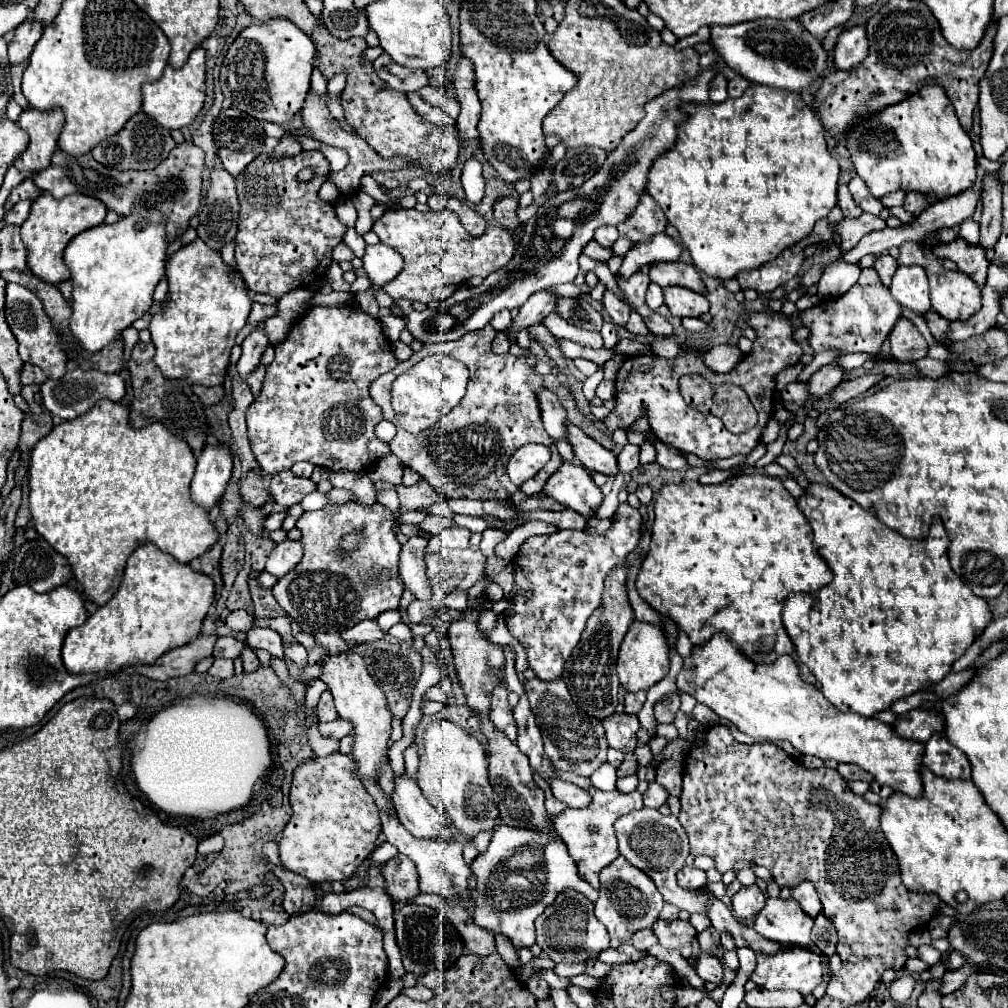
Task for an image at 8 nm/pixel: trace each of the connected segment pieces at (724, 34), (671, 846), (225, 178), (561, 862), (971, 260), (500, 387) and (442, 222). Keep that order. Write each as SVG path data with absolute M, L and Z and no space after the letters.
M757 18L757 22L741 22L739 26L711 26L711 42L729 68L749 82L789 92L801 92L823 78L829 60L823 38L811 38L811 34L803 30L799 18L789 18L787 22Z
M643 806L641 810L633 810L633 812L617 818L615 834L619 840L619 854L625 856L633 866L637 866L645 874L649 874L649 878L655 882L657 890L669 904L677 906L679 910L705 914L705 894L703 892L707 892L706 886L699 888L699 892L696 893L683 890L675 880L675 862L685 862L685 858L689 856L689 840L687 840L683 826L677 820L677 816L673 816L673 814L663 816L663 814L659 814L659 810L651 810L651 808Z
M213 168L207 198L199 208L199 238L215 252L235 238L239 220L239 202L235 178L219 168Z
M511 826L495 828L495 834L485 852L481 852L469 864L475 876L475 888L471 890L471 918L477 926L493 934L503 934L511 940L515 950L529 948L535 942L535 918L555 900L555 894L573 888L583 892L591 902L597 900L597 890L585 880L577 878L577 866L571 860L567 846L561 840L551 840L545 834L533 830L519 830Z
M957 236L949 244L941 244L933 248L933 254L939 258L949 258L957 262L957 268L971 276L979 286L985 284L987 280L987 270L989 270L989 260L985 258L985 250L981 246L973 246L961 236Z
M485 326L483 330L465 334L455 342L425 344L409 360L399 362L391 372L379 376L371 384L371 398L383 408L385 420L397 426L395 412L391 408L391 384L399 374L403 374L423 356L433 352L443 352L457 360L465 360L471 372L471 380L467 386L467 394L449 412L449 416L443 416L435 426L419 434L411 434L401 426L397 426L397 436L389 444L391 452L403 462L403 466L413 468L441 496L471 498L471 500L507 500L517 488L509 480L505 466L509 458L515 454L515 450L519 450L525 444L533 444L533 442L545 444L551 450L551 460L535 478L523 482L521 486L523 492L527 494L539 492L545 486L547 478L561 466L561 456L557 448L553 448L551 438L547 438L547 432L543 430L539 404L535 398L535 390L543 386L543 378L535 374L535 370L529 366L525 356L493 354L491 340L495 338L495 334L497 332L491 326Z
M387 210L375 224L373 232L381 238L383 244L395 248L405 264L399 276L383 286L383 290L393 298L393 316L401 316L399 300L405 298L409 302L431 302L431 300L447 300L461 282L481 276L487 278L491 272L507 266L513 256L515 244L507 230L501 226L489 226L487 232L479 238L473 238L451 214L451 210Z

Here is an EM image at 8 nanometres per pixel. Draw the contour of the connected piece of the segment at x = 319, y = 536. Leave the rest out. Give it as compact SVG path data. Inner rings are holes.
M355 502L327 504L317 512L303 512L295 526L301 530L301 544L305 548L303 558L295 570L279 578L271 592L303 632L317 634L333 628L343 632L361 620L375 620L381 612L399 608L399 598L403 594L403 584L397 574L401 544L395 538L395 518L389 508L383 504L359 506ZM355 530L363 530L365 540L357 550L345 554L343 560L337 540ZM381 568L389 568L391 578L381 584L371 584L369 578Z

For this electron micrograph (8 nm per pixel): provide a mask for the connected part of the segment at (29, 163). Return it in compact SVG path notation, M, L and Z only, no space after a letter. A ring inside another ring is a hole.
M25 110L19 116L19 128L23 128L31 142L27 150L15 160L15 168L21 174L35 174L45 170L51 164L51 156L57 150L57 138L65 124L65 116L61 110L39 112L39 110Z

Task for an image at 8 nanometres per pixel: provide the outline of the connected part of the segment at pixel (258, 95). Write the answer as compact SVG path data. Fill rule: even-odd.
M271 18L263 24L247 26L235 38L221 66L221 76L219 76L221 90L223 90L223 96L233 102L233 108L251 114L257 120L283 124L301 110L303 100L309 92L313 66L315 66L315 42L287 18Z

